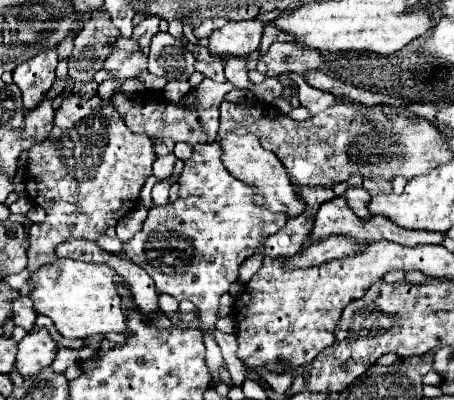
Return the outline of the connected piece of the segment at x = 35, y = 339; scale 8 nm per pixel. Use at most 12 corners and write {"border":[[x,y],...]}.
{"border":[[46,328],[18,344],[16,368],[34,376],[54,362],[58,344]]}

